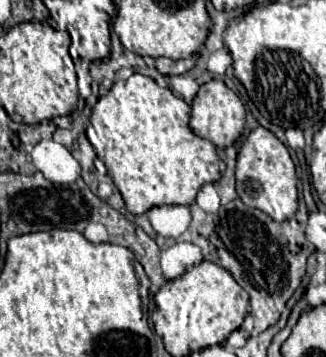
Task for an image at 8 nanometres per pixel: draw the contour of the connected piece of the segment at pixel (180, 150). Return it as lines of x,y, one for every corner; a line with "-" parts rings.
134,73
124,81
116,81
92,109
87,138
94,145
96,155
104,161
108,175
122,193
126,209
132,215
140,215
156,205
192,205
202,185
216,183
222,177
216,145
204,137
198,137
190,129
188,121
190,107
184,99
176,97
168,87
160,87
152,77
140,73

